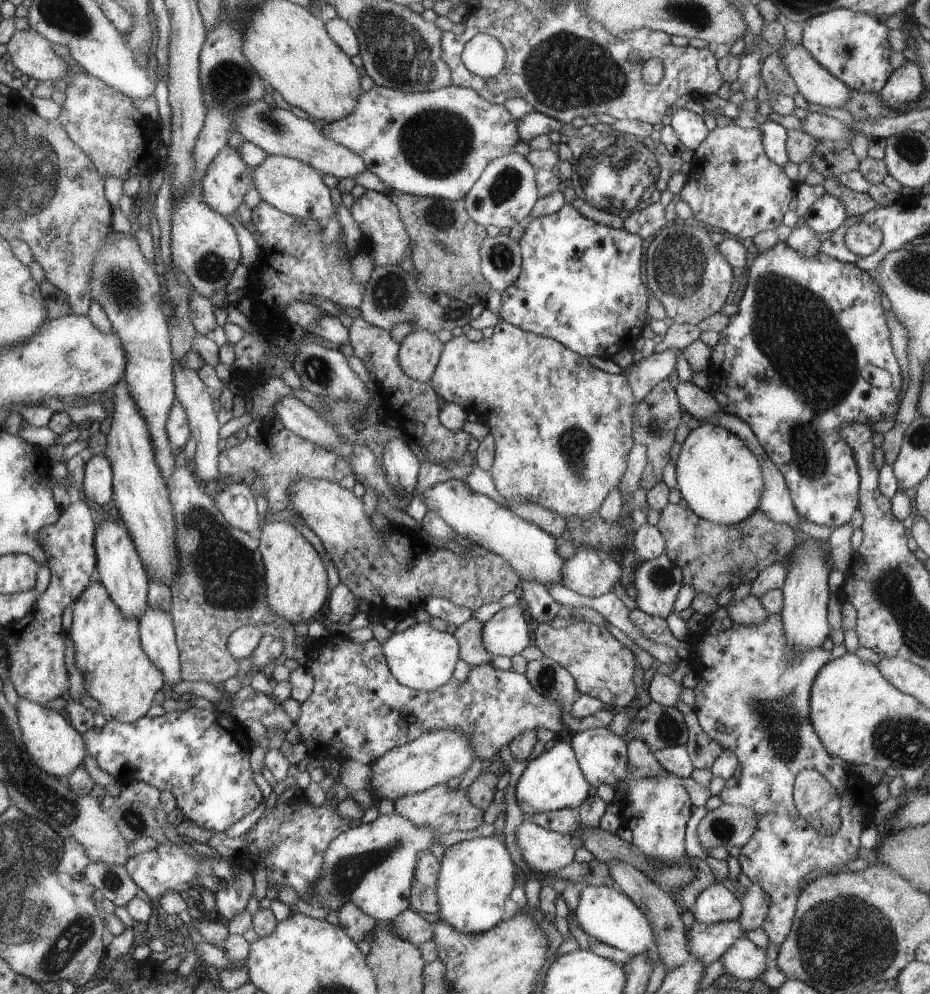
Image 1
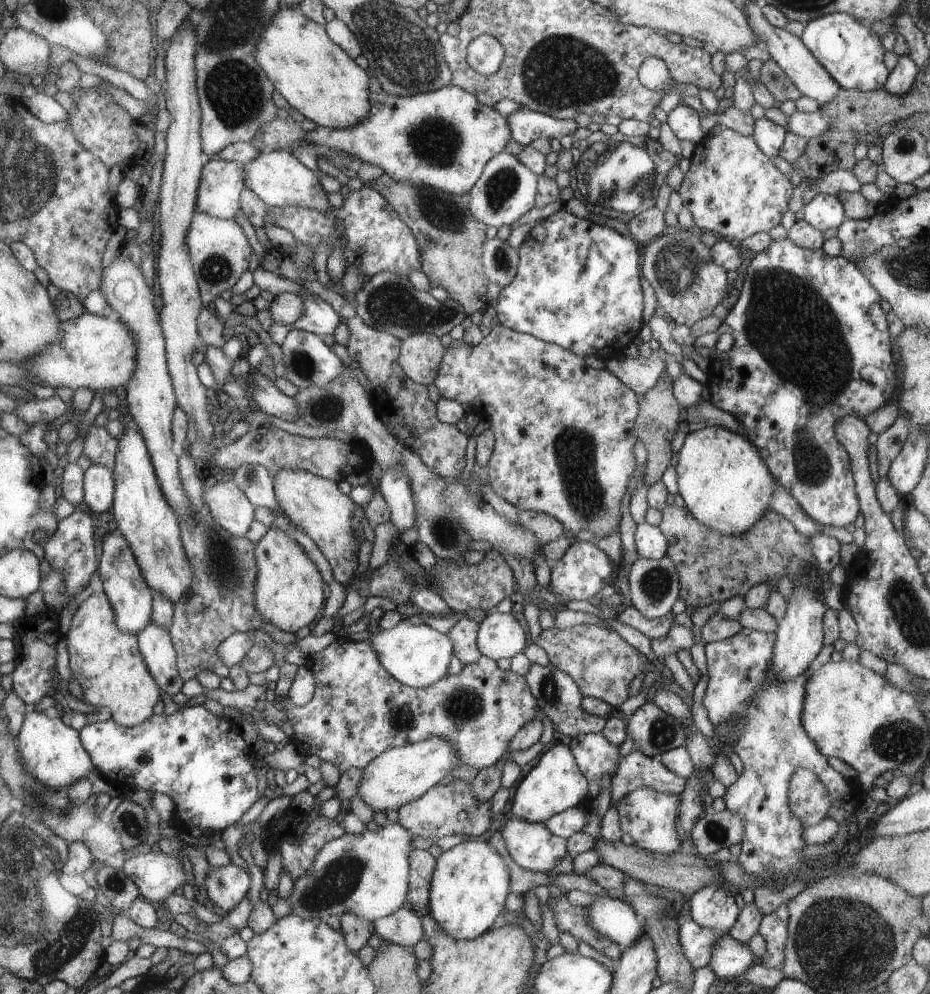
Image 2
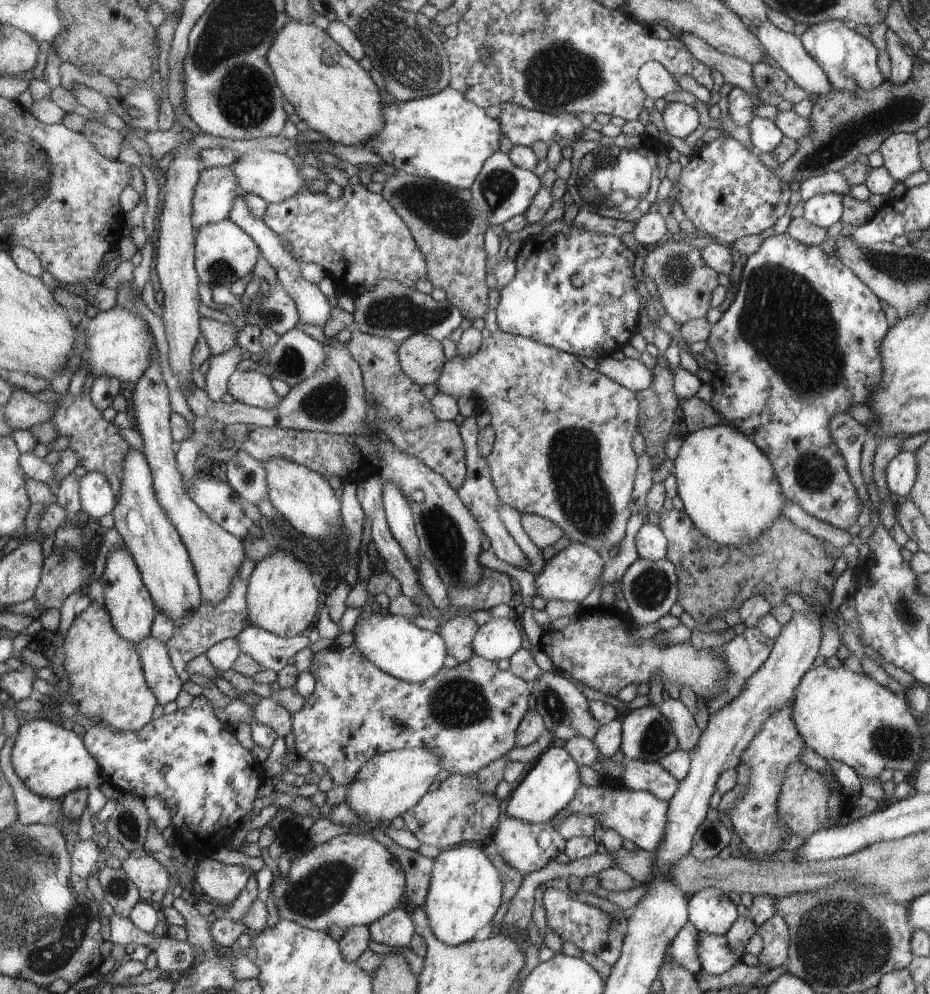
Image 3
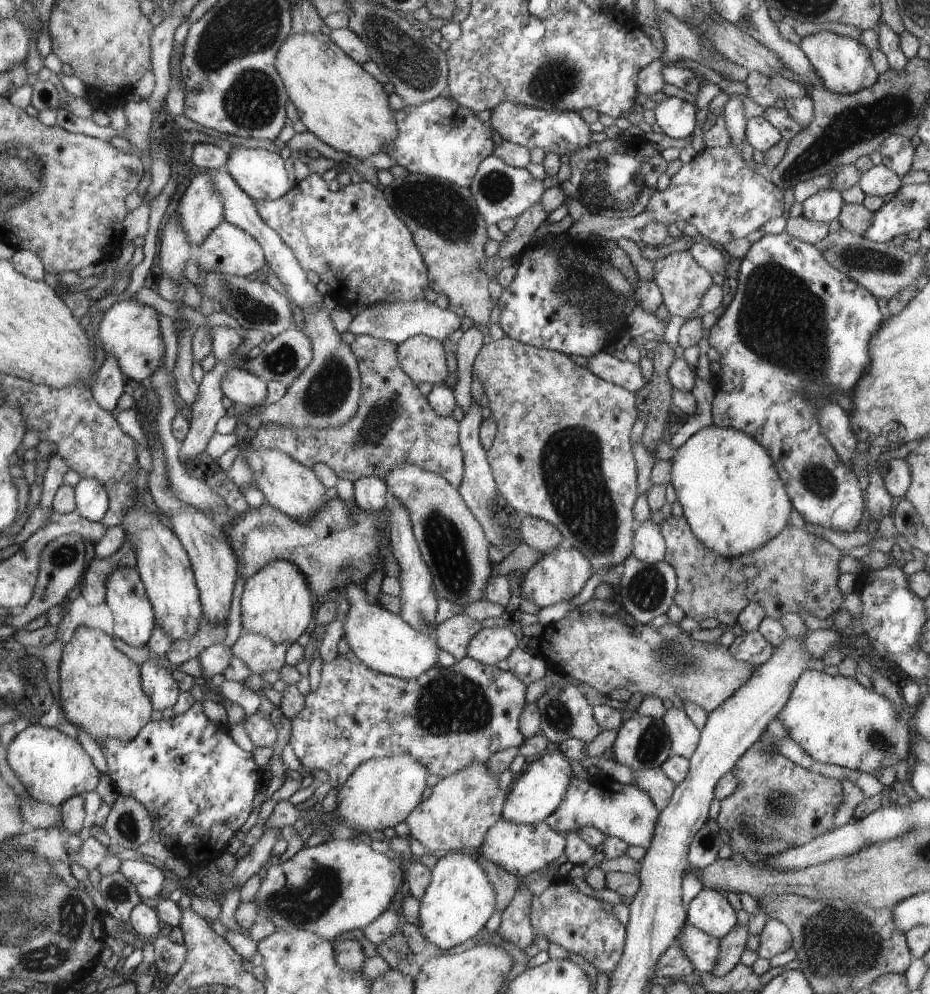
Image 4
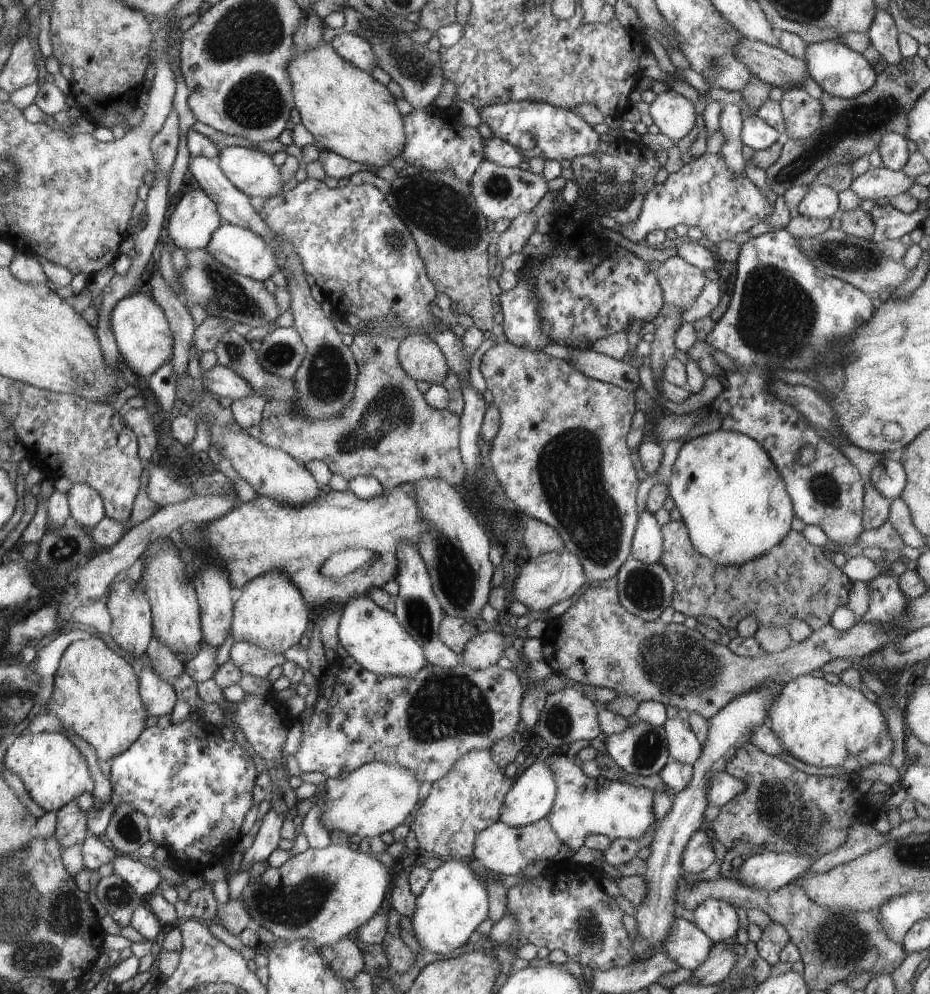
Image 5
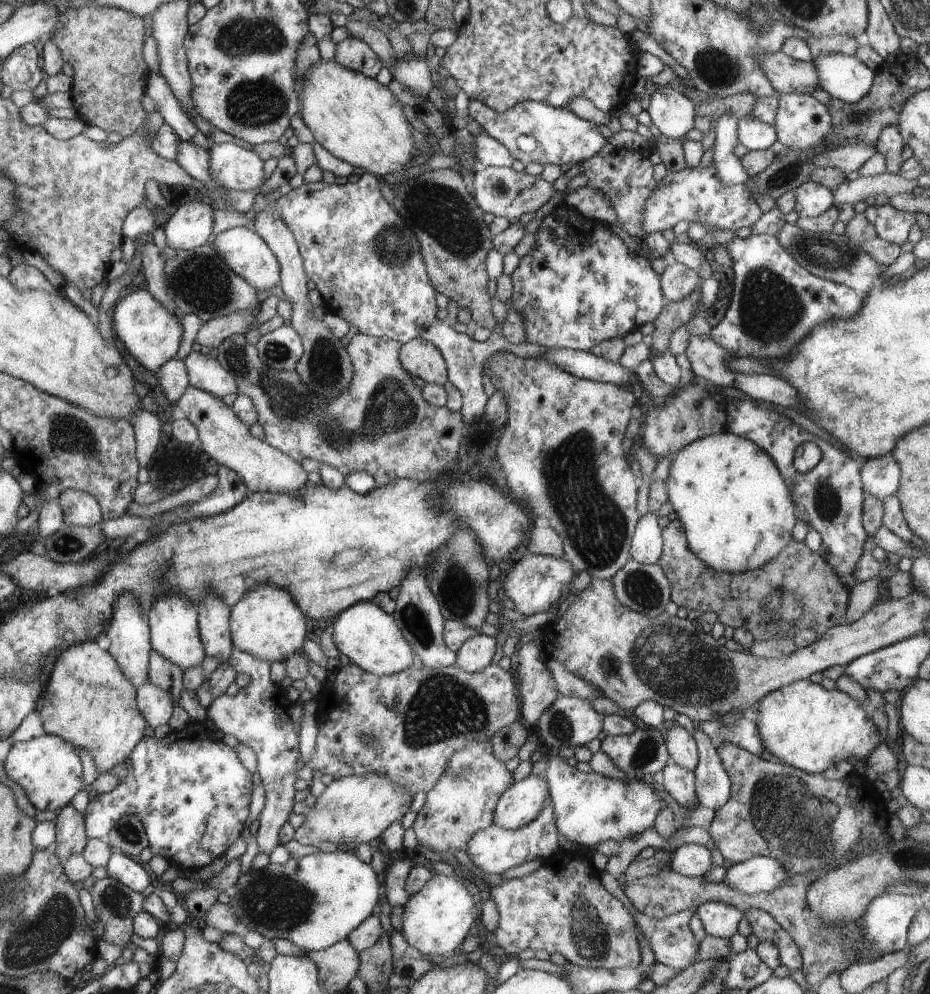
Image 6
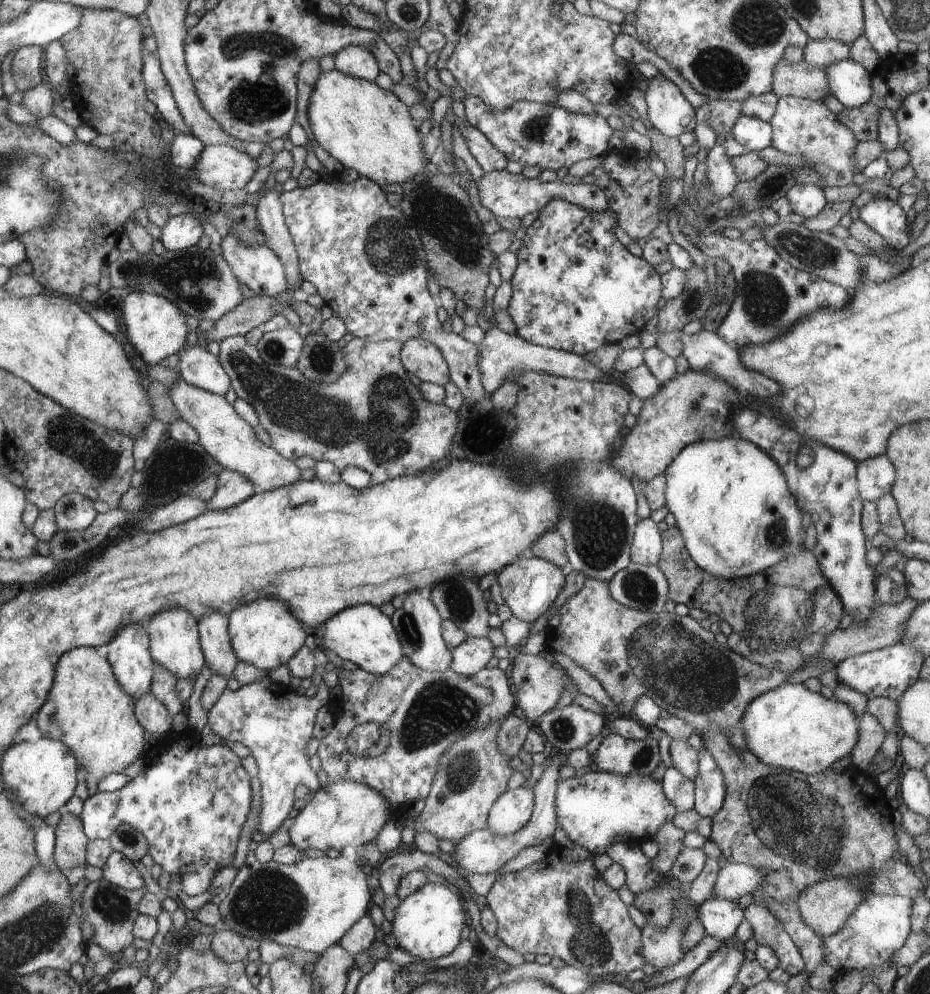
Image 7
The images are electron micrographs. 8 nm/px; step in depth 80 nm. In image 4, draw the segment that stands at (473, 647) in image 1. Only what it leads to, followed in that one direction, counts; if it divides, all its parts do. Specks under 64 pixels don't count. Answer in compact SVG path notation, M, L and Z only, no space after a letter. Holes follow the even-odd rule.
M460 614L438 624L434 634L440 649L452 654L458 661L467 656L470 640L482 628L481 622L466 614Z

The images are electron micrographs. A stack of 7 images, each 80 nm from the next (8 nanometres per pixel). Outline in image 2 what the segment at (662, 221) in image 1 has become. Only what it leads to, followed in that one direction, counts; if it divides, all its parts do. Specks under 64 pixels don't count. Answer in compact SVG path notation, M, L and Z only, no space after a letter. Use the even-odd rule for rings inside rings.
M656 206L636 214L634 218L630 218L626 222L626 226L628 226L630 238L636 243L640 242L640 244L648 244L650 240L654 241L658 236L665 234L668 229L664 219L664 212Z

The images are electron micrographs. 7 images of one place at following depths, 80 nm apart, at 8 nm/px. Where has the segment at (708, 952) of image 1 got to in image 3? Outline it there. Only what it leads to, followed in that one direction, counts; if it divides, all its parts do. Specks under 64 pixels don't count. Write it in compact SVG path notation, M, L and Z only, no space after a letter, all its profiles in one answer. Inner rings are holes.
M687 923L678 934L676 938L671 941L668 948L668 960L676 962L678 966L686 968L688 972L692 972L692 975L698 974L702 971L700 966L700 958L698 958L698 938L700 938L699 932L691 923Z

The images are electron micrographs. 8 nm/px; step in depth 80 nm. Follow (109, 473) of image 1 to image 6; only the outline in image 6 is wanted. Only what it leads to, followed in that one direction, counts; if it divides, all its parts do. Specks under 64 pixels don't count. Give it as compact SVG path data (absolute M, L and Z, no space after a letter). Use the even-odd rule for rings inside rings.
M70 488L57 500L64 512L64 523L69 526L90 527L102 523L105 518L100 502L88 492Z

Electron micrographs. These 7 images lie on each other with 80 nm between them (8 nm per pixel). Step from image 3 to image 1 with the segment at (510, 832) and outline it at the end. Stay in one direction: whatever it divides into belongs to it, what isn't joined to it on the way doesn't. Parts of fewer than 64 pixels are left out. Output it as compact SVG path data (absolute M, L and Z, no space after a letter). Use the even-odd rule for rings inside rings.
M526 820L516 828L516 844L535 874L552 874L575 862L577 850L571 839L571 835L546 830Z

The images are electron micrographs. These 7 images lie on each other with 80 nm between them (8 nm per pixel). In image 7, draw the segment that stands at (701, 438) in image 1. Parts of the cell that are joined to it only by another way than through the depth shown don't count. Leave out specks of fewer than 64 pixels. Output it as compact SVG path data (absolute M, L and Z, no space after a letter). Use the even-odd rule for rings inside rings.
M727 437L717 440L700 440L695 444L686 446L682 452L674 458L664 474L666 479L665 488L665 506L668 506L668 510L674 514L676 519L675 526L679 528L682 538L684 539L684 546L690 555L690 558L694 561L694 564L703 570L710 573L712 576L719 579L726 579L727 581L748 578L752 575L757 575L762 571L766 571L770 567L777 565L780 561L783 561L787 556L796 555L797 551L800 551L804 546L804 540L806 540L805 524L802 522L801 508L797 505L796 497L790 492L789 484L786 477L782 472L782 469L767 453L764 453L760 448L754 446L746 440L741 440L739 437Z

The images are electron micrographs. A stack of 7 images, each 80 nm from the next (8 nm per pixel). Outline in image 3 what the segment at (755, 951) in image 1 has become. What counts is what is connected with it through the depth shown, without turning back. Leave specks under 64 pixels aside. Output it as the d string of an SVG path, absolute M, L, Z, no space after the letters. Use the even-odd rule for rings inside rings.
M702 933L696 948L702 971L711 975L723 974L743 962L743 956L738 956L730 950L726 936Z

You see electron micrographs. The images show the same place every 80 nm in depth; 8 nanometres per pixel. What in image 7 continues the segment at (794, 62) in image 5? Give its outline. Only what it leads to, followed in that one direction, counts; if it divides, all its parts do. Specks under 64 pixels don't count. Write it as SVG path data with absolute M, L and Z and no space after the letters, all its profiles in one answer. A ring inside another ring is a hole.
M784 58L775 69L772 92L779 98L792 96L810 101L822 101L831 94L824 69L805 61L789 64Z

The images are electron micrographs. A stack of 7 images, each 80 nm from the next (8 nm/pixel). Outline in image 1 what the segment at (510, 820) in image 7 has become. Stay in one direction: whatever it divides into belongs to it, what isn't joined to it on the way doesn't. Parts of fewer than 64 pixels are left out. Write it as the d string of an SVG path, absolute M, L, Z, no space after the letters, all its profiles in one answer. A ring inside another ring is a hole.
M553 742L540 756L528 760L528 766L516 784L516 802L525 816L548 810L576 809L589 796L590 784L578 765L572 746L566 742Z

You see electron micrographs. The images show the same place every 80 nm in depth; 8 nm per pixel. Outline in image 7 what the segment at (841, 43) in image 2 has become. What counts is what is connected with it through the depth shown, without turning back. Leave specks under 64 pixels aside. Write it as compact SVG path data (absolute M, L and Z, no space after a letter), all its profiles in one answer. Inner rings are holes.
M847 59L824 68L829 79L830 93L846 109L860 109L873 96L872 75L860 64Z

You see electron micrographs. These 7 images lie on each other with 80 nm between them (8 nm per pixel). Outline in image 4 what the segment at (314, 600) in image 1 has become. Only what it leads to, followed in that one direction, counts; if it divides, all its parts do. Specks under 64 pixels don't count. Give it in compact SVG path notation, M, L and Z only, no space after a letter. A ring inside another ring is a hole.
M274 560L246 579L242 596L242 631L262 634L276 644L294 644L314 618L314 602L309 581L296 564Z

